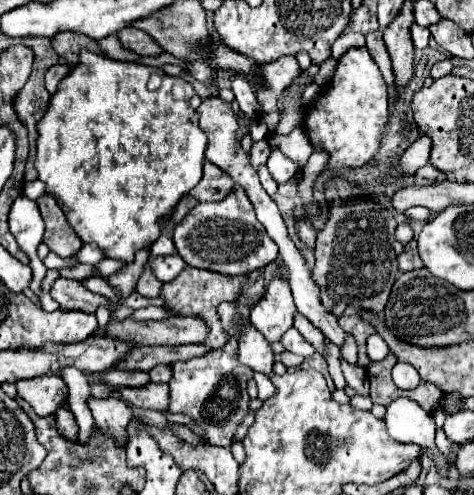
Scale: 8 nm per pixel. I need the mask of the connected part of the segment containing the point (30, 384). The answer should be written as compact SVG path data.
M47 374L47 376L41 376L41 378L21 380L21 382L17 382L17 392L25 402L29 402L29 406L39 416L55 414L55 410L61 406L61 402L69 394L67 384L57 374Z

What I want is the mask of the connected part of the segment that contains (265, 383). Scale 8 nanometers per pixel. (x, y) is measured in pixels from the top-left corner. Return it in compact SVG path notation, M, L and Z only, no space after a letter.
M255 374L253 376L253 380L257 382L257 390L259 390L259 400L267 400L267 398L271 398L273 396L273 392L275 392L275 386L271 384L271 380L265 376L265 374Z

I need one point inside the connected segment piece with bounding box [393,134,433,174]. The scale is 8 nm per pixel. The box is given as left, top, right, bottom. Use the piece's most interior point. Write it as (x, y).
(417, 155)

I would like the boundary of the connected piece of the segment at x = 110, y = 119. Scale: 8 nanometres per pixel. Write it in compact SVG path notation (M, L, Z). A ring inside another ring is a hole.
M81 50L79 58L81 62L65 80L61 80L45 118L37 126L39 140L35 168L39 180L47 184L45 192L61 204L67 222L73 226L81 242L97 242L105 258L129 264L135 260L135 250L149 248L161 236L159 220L169 218L181 196L201 180L207 146L195 110L201 104L201 98L189 82L167 74L161 76L161 88L149 92L149 76L159 72L151 66L117 62L89 50ZM173 90L191 90L191 102L177 100L171 94Z

